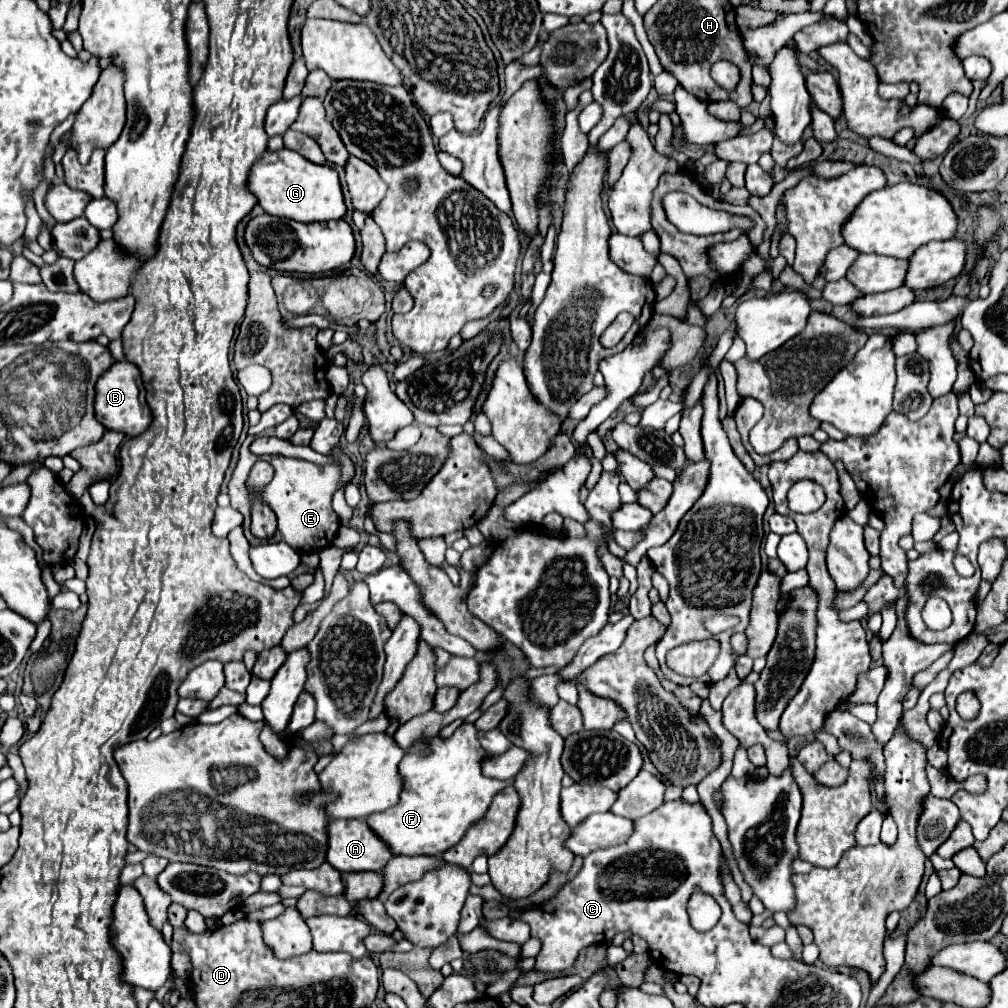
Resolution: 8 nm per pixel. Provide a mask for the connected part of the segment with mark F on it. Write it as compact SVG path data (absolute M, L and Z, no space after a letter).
M461 724L449 740L441 740L439 736L435 736L431 740L431 750L433 750L431 756L425 756L425 758L419 756L417 748L421 748L421 746L415 746L399 762L399 774L403 778L403 790L401 790L399 802L393 808L387 808L385 812L371 814L367 818L369 828L389 846L389 850L395 856L401 856L401 854L405 854L405 856L441 856L445 850L449 850L463 838L465 830L469 826L473 826L481 818L481 814L485 814L491 798L503 786L509 786L513 782L513 780L501 782L501 780L485 778L481 774L481 760L505 752L509 746L511 746L509 740L497 728L489 730L489 732L481 732L481 730L475 730L473 724Z

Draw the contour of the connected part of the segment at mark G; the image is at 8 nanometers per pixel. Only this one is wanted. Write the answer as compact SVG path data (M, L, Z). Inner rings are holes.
M281 148L265 150L249 170L247 190L257 196L259 206L273 216L291 218L297 222L325 222L339 220L345 214L345 202L339 186L339 176L331 166L317 166L301 154Z

